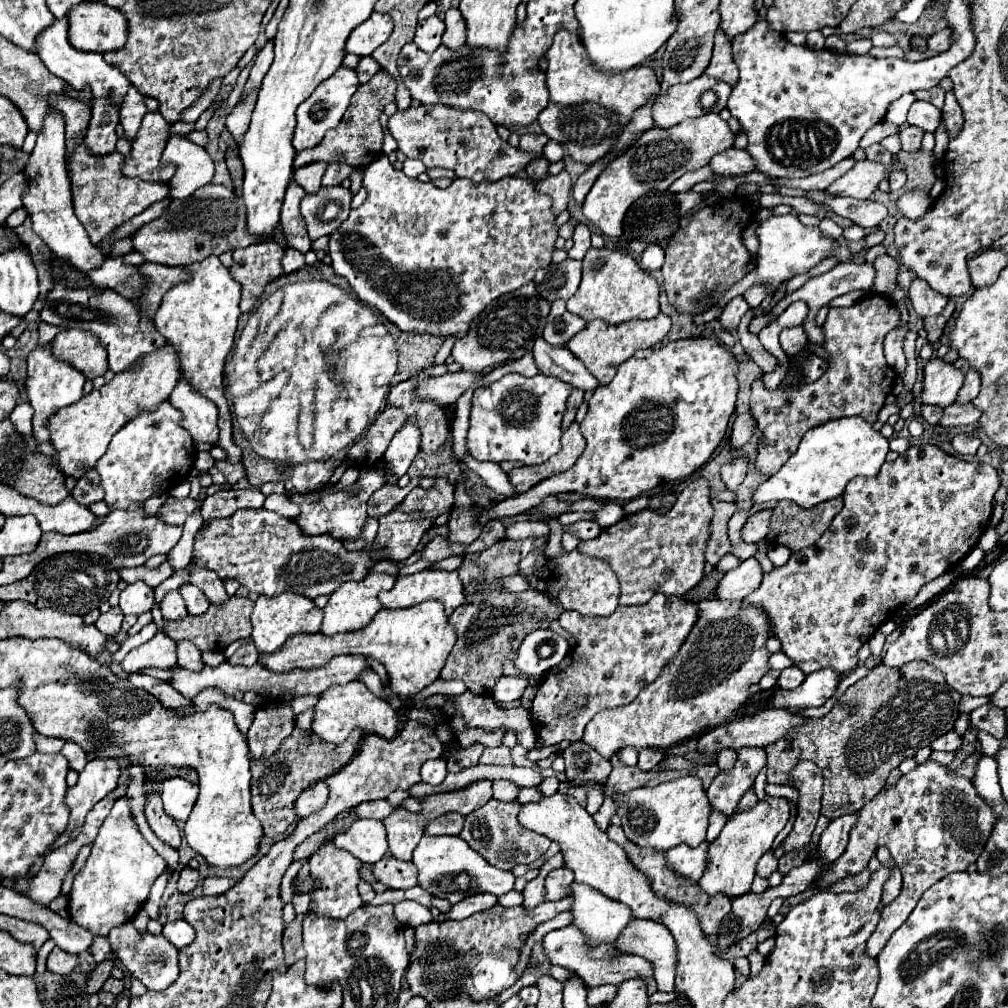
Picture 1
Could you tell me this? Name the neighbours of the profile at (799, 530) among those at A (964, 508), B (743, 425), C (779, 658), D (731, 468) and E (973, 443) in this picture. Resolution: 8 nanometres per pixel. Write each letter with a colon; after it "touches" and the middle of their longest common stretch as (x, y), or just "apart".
A: touches (826, 528)
B: apart
C: apart
D: apart
E: apart

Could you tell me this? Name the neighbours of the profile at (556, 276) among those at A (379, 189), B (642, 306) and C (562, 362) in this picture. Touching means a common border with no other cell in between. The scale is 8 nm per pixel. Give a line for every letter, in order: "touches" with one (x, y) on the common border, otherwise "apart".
A: touches (539, 269)
B: touches (580, 281)
C: apart

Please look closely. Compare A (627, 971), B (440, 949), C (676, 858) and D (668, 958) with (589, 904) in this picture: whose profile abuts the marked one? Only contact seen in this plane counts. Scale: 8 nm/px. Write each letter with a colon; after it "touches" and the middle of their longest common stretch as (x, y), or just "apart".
A: touches (587, 939)
B: touches (572, 903)
C: apart
D: touches (621, 931)

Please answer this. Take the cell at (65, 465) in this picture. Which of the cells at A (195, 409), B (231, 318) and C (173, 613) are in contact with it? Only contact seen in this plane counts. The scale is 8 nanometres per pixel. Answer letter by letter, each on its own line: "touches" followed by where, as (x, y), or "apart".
A: touches (174, 386)
B: touches (177, 356)
C: apart

